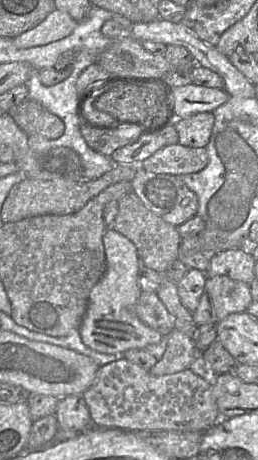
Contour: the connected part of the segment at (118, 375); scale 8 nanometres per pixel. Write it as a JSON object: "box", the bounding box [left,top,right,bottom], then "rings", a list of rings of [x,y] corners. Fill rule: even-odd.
{"box":[83,357,221,432],"rings":[[[121,357],[99,367],[93,383],[83,392],[83,396],[91,423],[97,427],[127,431],[205,432],[221,419],[212,381],[195,374],[189,368],[173,374],[154,376]]]}

